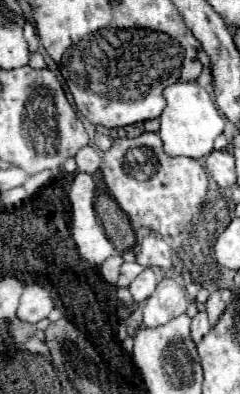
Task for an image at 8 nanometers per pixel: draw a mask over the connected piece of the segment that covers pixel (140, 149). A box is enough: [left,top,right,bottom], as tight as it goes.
[101,132,209,236]

